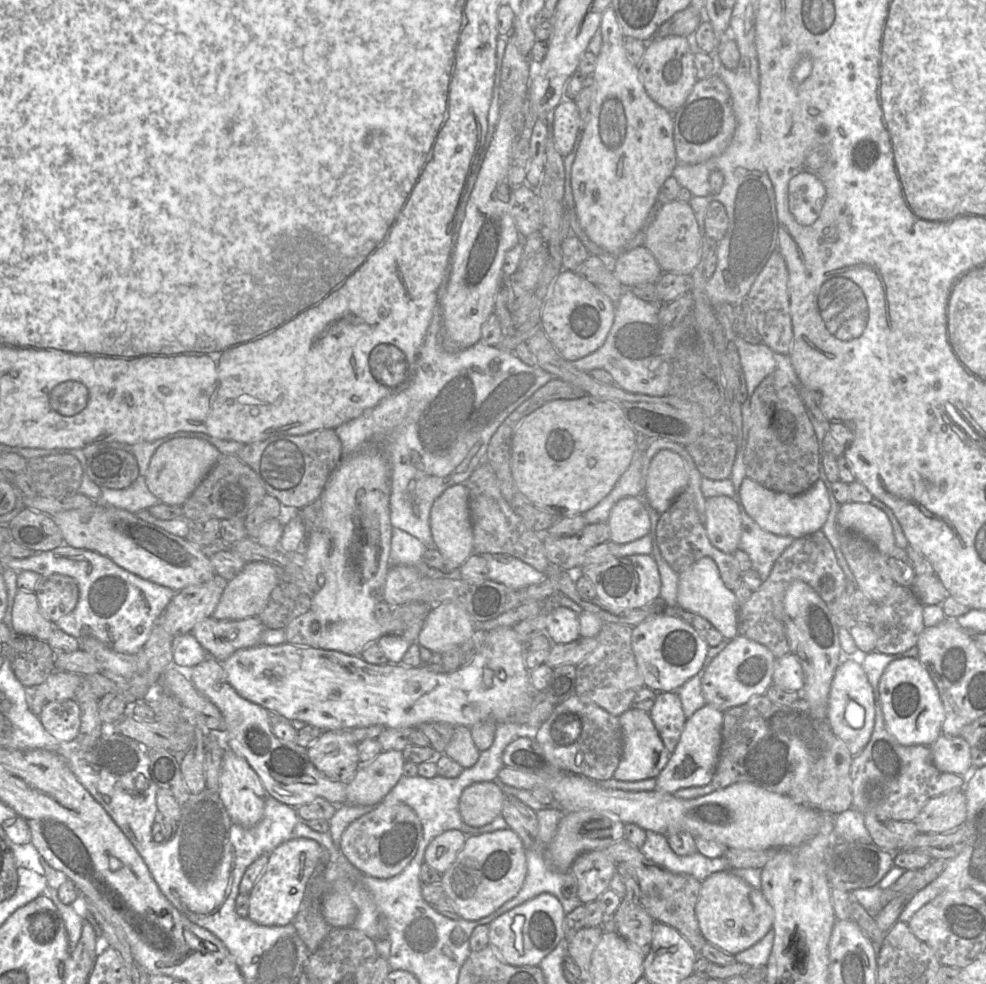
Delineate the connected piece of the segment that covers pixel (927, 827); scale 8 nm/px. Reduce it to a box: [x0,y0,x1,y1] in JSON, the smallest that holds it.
[913,789,966,833]

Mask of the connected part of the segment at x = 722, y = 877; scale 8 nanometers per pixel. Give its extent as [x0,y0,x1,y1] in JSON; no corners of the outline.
[696,871,774,955]

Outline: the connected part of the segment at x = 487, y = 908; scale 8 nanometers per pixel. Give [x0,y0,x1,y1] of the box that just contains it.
[440,828,527,920]

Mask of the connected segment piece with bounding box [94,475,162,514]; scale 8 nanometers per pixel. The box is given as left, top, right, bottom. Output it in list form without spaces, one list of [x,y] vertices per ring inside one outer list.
[[[140,475],[128,488],[102,488],[100,500],[94,501],[111,505],[133,514],[162,503],[161,500],[149,490],[145,477]]]

